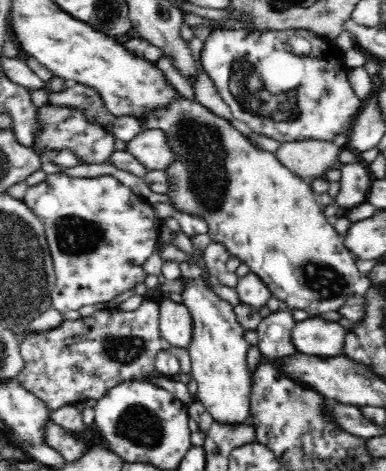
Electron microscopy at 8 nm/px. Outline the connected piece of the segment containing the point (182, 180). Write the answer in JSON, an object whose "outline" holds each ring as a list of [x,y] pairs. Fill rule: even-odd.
{"outline":[[[174,88],[174,97],[170,97],[170,101],[166,105],[154,106],[151,109],[144,110],[143,113],[132,114],[138,119],[140,129],[158,129],[162,130],[162,135],[166,136],[166,149],[170,151],[170,161],[167,162],[164,171],[170,177],[170,189],[168,189],[168,197],[174,203],[174,209],[180,213],[188,213],[188,215],[196,215],[206,221],[206,233],[212,241],[222,243],[228,253],[240,259],[241,263],[247,265],[252,273],[260,276],[260,279],[268,286],[274,297],[281,299],[287,303],[286,307],[290,309],[301,309],[307,311],[310,317],[320,317],[319,315],[329,311],[337,311],[344,305],[344,301],[349,295],[354,294],[354,283],[358,281],[360,272],[354,264],[350,250],[342,243],[342,237],[336,232],[333,222],[324,216],[323,206],[319,204],[318,198],[313,193],[311,186],[306,183],[306,179],[300,178],[293,170],[288,169],[277,158],[276,153],[264,151],[263,147],[259,147],[257,143],[251,140],[252,134],[237,122],[229,119],[222,119],[215,113],[212,113],[205,105],[199,101],[190,101],[180,96],[176,88]]]}

